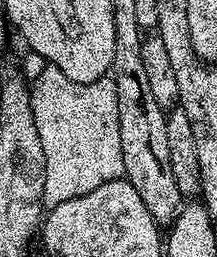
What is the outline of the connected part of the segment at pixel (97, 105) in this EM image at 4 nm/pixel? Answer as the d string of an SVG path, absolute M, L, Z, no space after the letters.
M45 64L43 70L30 85L33 120L39 134L44 154L44 199L49 206L63 204L73 197L84 196L108 181L123 176L123 149L120 146L119 102L111 76L105 75L94 82L74 82L60 69Z

